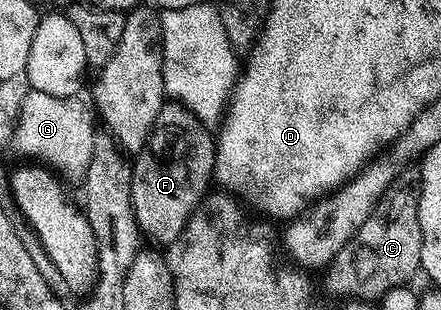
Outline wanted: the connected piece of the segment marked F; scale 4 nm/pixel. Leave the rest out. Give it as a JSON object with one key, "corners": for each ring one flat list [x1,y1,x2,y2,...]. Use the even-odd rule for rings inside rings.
{"corners":[[165,104,161,112,157,112,157,120,153,124,147,144,139,151,133,162,131,172,131,207,135,213,135,223,139,226,140,235,151,242,156,242,160,248,170,246,185,228,193,213,203,201,212,185,215,172,216,139,211,139,208,127,196,114,184,109,178,104]]}

